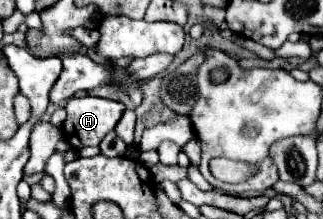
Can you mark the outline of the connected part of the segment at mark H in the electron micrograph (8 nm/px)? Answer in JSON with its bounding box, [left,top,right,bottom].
[63,97,125,149]

